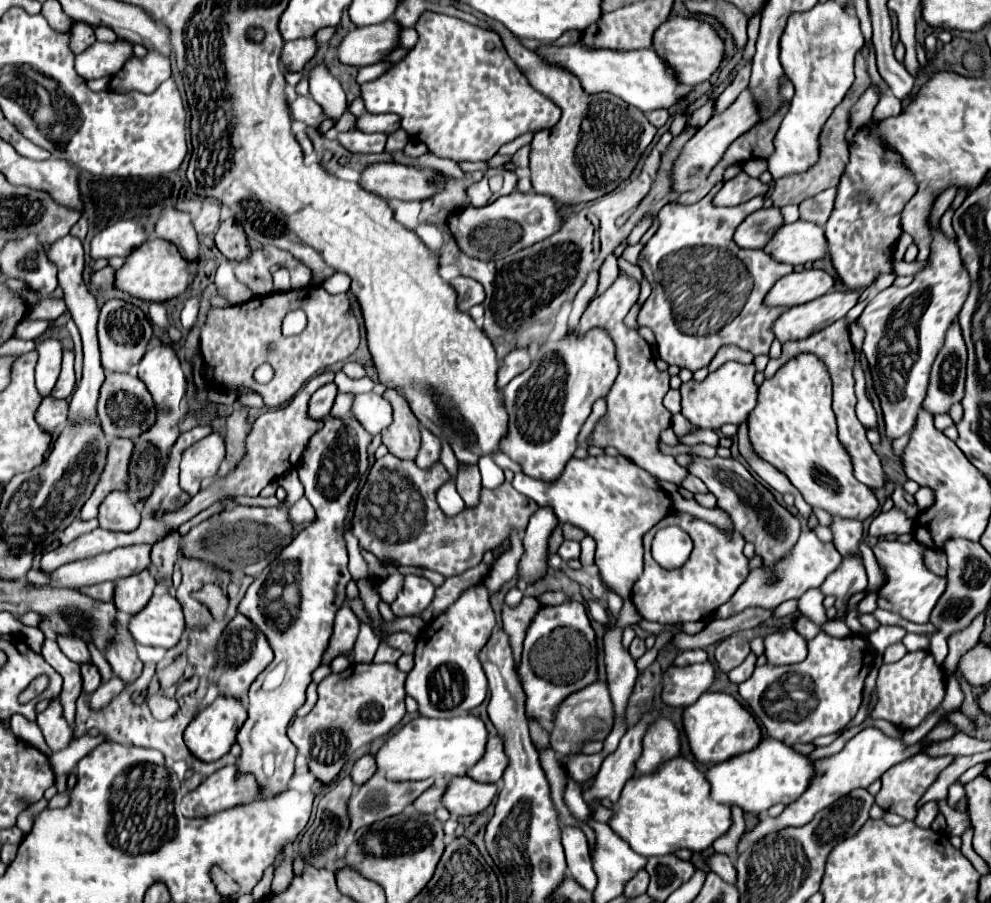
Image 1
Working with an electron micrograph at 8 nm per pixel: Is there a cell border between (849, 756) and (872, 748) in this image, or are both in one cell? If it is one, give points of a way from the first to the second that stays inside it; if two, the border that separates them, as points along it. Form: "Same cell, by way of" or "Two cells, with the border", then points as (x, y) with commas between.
Same cell, by way of (858, 744)

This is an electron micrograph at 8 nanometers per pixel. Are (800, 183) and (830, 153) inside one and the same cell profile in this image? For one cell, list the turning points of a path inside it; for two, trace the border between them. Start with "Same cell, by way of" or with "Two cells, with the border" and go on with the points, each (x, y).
Same cell, by way of (816, 170)

